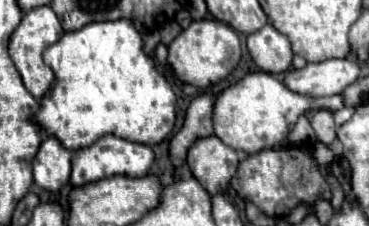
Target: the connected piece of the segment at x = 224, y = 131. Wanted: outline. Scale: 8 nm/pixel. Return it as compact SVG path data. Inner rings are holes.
M248 72L244 78L230 84L216 96L212 112L214 136L218 136L226 146L234 148L236 152L254 154L262 148L284 144L298 116L318 108L328 108L336 112L344 108L344 96L338 94L330 98L308 98L290 92L278 78L268 72Z

